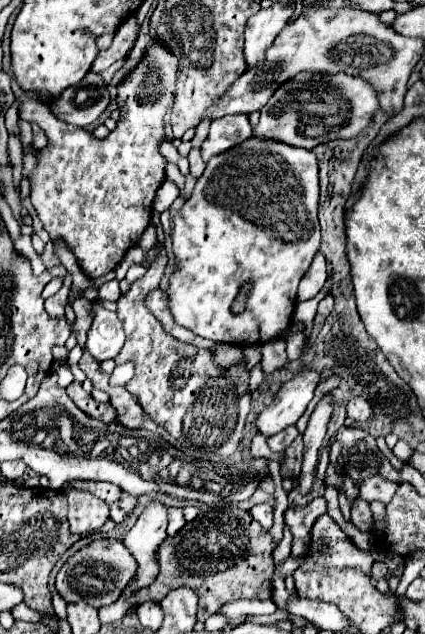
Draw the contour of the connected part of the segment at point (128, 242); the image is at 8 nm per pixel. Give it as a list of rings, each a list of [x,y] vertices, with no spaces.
[[[151,39],[151,43],[149,43],[147,49],[145,49],[145,55],[143,55],[141,61],[135,65],[135,69],[133,69],[127,77],[123,77],[123,79],[117,83],[117,105],[119,105],[121,117],[119,117],[119,121],[117,121],[117,127],[115,127],[105,139],[97,139],[95,135],[87,132],[83,128],[75,127],[57,119],[57,117],[51,113],[49,105],[31,99],[31,95],[19,97],[19,101],[21,101],[21,103],[19,103],[19,113],[21,113],[21,117],[23,117],[25,121],[35,121],[35,123],[45,131],[45,135],[47,135],[47,139],[49,139],[47,147],[43,147],[41,151],[37,151],[37,155],[35,155],[35,157],[37,157],[37,163],[35,163],[33,173],[31,173],[31,177],[29,177],[29,181],[31,181],[31,203],[33,203],[33,207],[35,207],[39,219],[43,221],[45,229],[49,231],[51,239],[55,239],[55,241],[61,239],[61,241],[67,243],[67,247],[75,253],[77,263],[79,263],[79,267],[83,269],[83,273],[85,273],[87,277],[101,277],[101,275],[113,271],[113,269],[121,263],[121,259],[125,257],[125,253],[127,253],[131,247],[135,247],[135,245],[139,243],[143,231],[147,229],[147,225],[149,225],[149,221],[151,221],[151,213],[153,213],[151,207],[153,207],[155,193],[157,193],[157,189],[159,189],[159,187],[163,185],[163,181],[165,181],[167,159],[161,155],[159,147],[161,147],[163,141],[165,141],[165,121],[163,121],[163,119],[165,119],[165,113],[169,113],[171,107],[173,107],[173,103],[175,103],[175,89],[177,89],[177,77],[179,77],[179,65],[177,65],[177,63],[179,63],[179,59],[173,57],[173,53],[169,51],[167,45],[161,45],[159,41]]]

